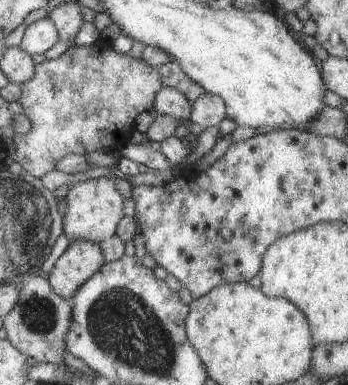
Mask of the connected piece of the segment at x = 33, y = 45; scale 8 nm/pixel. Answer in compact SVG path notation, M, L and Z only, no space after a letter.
M46 17L36 20L25 28L19 48L31 57L36 54L43 54L58 40L54 24Z

